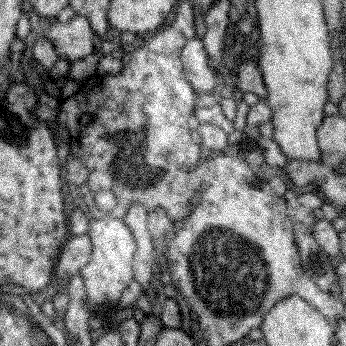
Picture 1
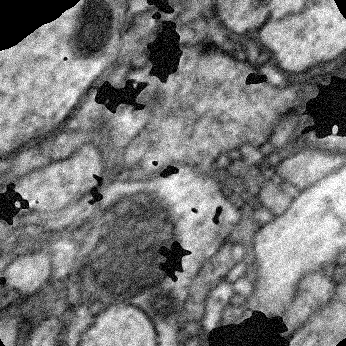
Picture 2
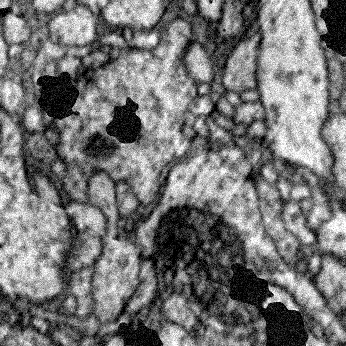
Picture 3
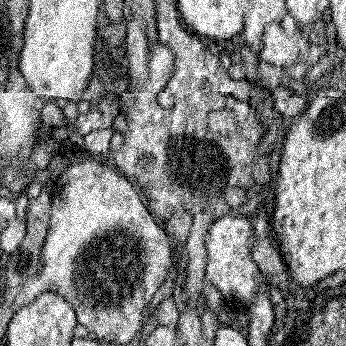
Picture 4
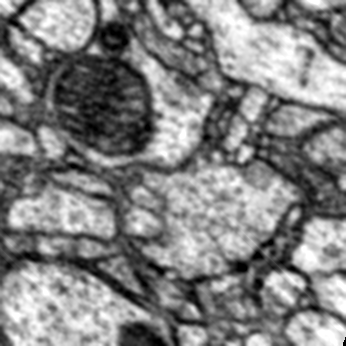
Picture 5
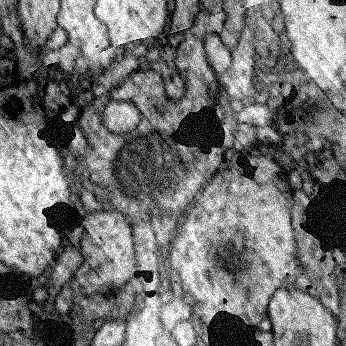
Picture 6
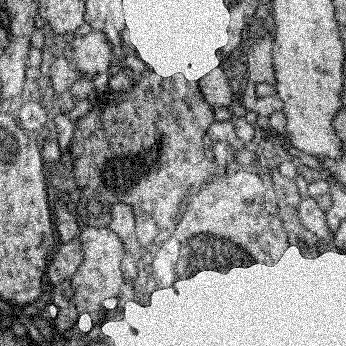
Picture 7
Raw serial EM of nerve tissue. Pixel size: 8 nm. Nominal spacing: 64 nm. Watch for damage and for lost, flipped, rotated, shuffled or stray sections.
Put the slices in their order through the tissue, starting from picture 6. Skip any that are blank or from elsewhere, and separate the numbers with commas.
6, 4, 1, 7, 3, 2, 5

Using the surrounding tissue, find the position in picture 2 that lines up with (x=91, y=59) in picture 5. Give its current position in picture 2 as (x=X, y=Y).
(x=135, y=291)

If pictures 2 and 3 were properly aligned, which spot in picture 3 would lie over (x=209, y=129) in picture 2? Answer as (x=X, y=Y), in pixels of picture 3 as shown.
(x=153, y=121)

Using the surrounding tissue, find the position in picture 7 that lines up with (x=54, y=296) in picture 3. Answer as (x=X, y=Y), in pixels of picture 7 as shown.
(x=37, y=302)

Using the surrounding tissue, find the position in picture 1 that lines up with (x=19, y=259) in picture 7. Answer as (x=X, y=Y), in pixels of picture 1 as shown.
(x=31, y=249)

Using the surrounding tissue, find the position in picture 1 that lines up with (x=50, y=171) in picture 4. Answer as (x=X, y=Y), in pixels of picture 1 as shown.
(x=262, y=168)

